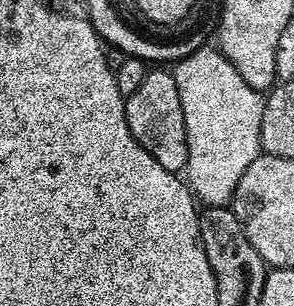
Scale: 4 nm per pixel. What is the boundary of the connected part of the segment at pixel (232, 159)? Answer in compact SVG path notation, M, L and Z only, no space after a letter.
M208 44L192 55L174 63L173 73L177 80L177 96L181 96L181 112L185 116L185 136L189 144L185 181L191 193L204 207L225 206L235 197L235 189L245 176L245 168L259 157L261 147L261 116L264 95L254 90L248 82L229 64L229 60L214 45Z

